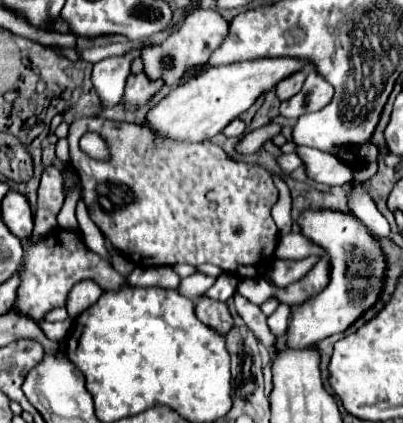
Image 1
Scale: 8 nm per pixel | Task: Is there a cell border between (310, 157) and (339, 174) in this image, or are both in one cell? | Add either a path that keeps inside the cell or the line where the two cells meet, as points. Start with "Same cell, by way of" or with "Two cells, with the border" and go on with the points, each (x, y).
Same cell, by way of (324, 172)

